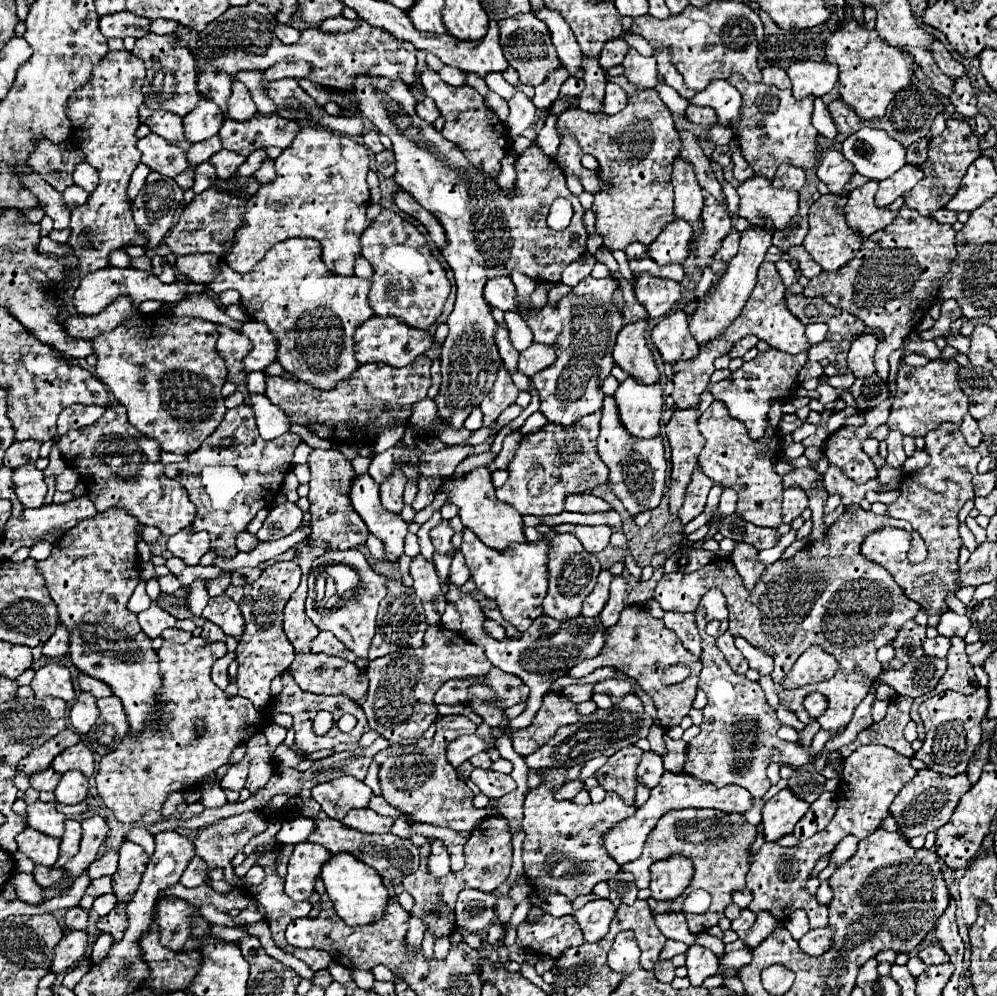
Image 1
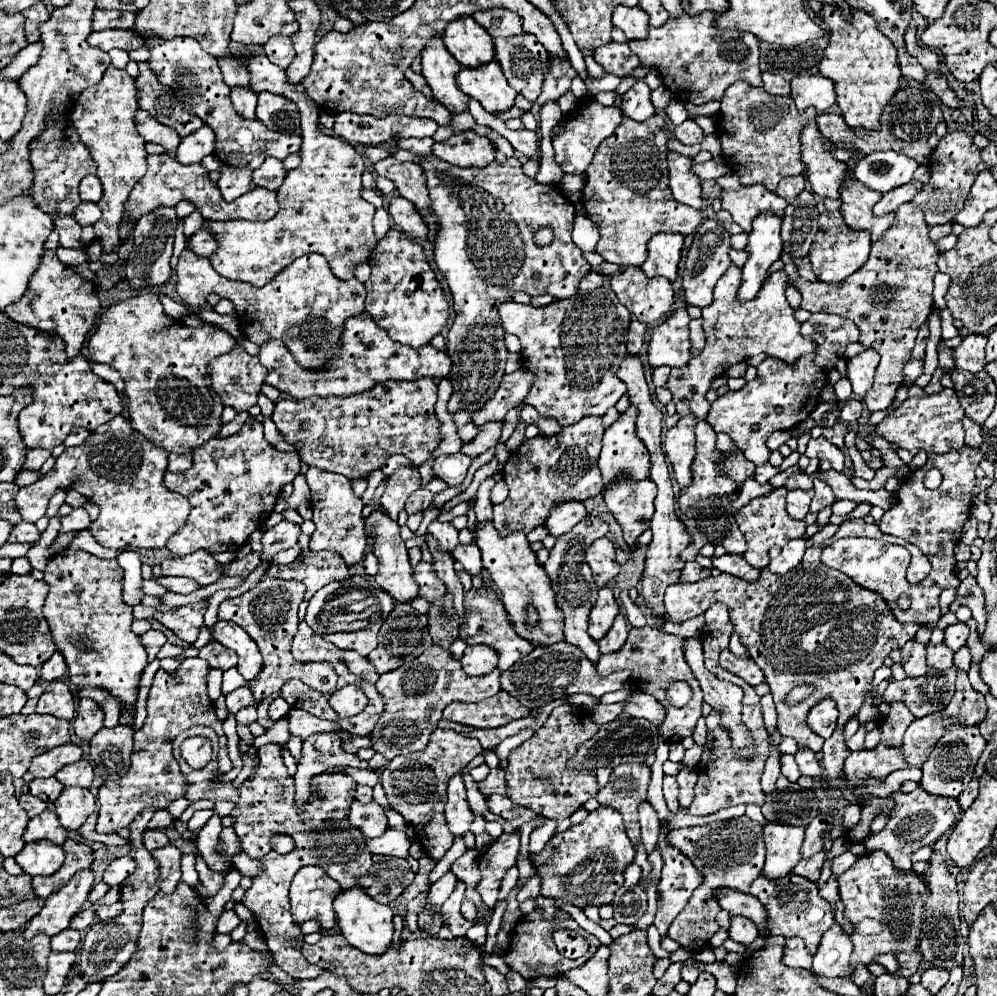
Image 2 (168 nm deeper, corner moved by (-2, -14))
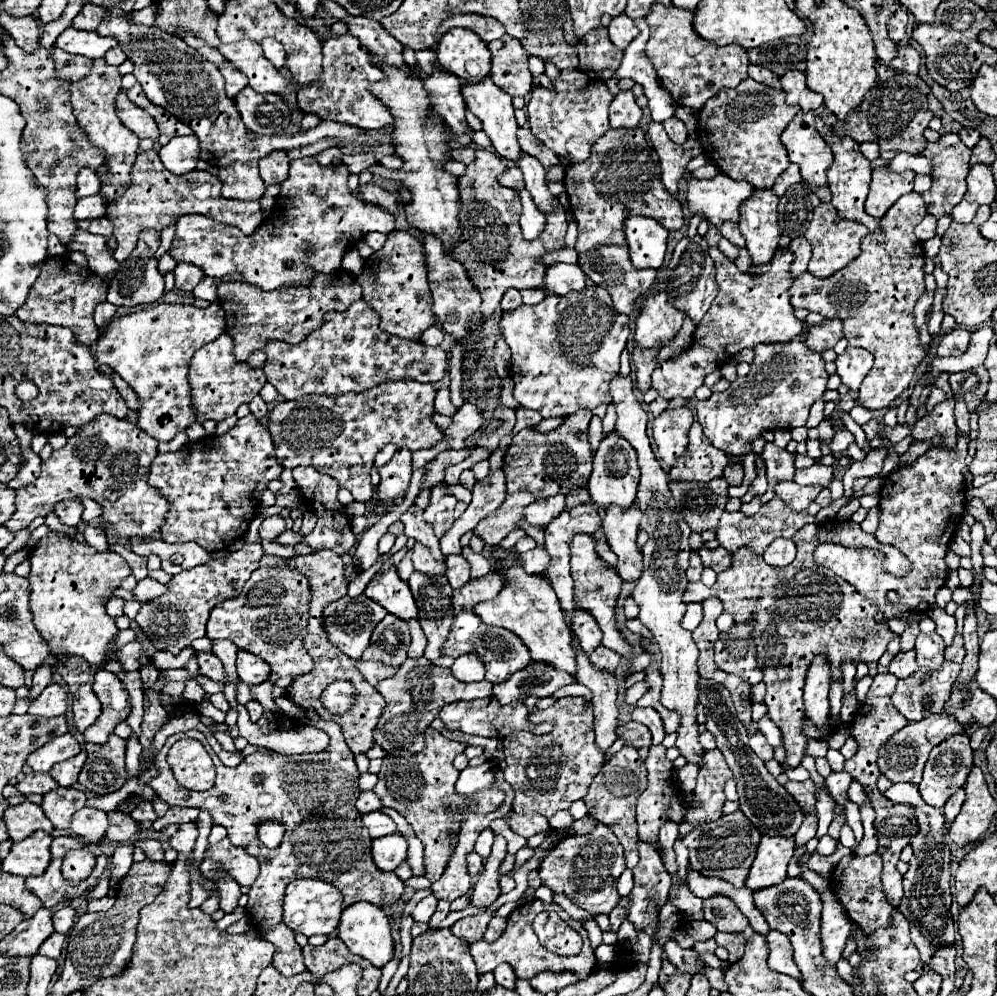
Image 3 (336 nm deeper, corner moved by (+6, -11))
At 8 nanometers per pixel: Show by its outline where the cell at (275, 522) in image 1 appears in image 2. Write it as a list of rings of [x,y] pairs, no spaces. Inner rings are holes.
[[[288,520],[278,522],[274,528],[266,530],[262,536],[262,552],[268,556],[276,556],[280,550],[288,550],[296,546],[300,534],[300,526]]]

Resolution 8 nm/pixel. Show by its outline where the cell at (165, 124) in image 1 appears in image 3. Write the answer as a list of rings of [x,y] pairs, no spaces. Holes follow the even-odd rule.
[[[122,91],[116,95],[116,115],[140,139],[154,139],[154,141],[158,139],[156,121],[144,109],[136,107]]]

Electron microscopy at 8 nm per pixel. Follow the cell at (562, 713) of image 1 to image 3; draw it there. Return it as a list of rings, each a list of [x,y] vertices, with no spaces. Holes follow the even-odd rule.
[[[582,697],[558,699],[552,707],[536,711],[528,716],[533,724],[554,721],[554,731],[550,735],[532,735],[530,731],[512,731],[502,737],[502,747],[508,767],[504,769],[504,779],[512,785],[516,797],[514,813],[540,813],[552,817],[560,809],[570,809],[570,805],[588,793],[590,781],[600,771],[604,757],[596,751],[594,743],[594,715],[592,703]]]

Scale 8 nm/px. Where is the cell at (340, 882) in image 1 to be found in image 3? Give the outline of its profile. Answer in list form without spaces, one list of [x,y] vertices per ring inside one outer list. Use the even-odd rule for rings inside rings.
[[[354,903],[342,911],[338,937],[346,947],[382,969],[394,957],[394,939],[386,913],[372,903]]]

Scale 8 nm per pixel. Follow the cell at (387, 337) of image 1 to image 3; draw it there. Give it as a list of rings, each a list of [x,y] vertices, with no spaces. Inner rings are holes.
[[[360,299],[346,311],[328,311],[324,315],[324,323],[300,345],[270,341],[264,349],[268,355],[264,367],[268,383],[272,383],[284,399],[298,399],[306,393],[362,393],[388,381],[414,379],[420,383],[436,383],[444,377],[448,357],[442,347],[428,347],[420,341],[404,341],[384,333],[378,325],[380,315],[372,311],[364,299]]]

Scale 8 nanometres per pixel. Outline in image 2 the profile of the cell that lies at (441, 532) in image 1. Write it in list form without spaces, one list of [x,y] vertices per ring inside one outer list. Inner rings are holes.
[[[434,520],[428,526],[428,532],[438,542],[438,550],[440,552],[452,552],[458,546],[458,530],[450,522],[438,522],[438,520]]]

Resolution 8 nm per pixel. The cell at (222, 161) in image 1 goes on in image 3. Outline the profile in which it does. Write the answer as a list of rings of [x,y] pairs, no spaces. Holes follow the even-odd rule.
[[[232,163],[228,167],[220,167],[218,173],[222,181],[222,197],[240,199],[240,201],[256,201],[262,199],[266,185],[258,175],[258,163]]]

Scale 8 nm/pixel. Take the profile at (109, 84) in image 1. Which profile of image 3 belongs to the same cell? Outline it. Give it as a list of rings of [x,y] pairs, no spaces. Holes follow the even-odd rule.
[[[94,59],[92,61],[92,69],[90,73],[72,83],[70,85],[72,91],[72,105],[74,105],[74,115],[78,119],[78,125],[88,133],[90,143],[94,143],[96,147],[100,147],[106,153],[106,167],[108,173],[104,175],[102,181],[102,189],[100,195],[106,203],[110,203],[116,195],[120,195],[120,191],[124,191],[130,173],[132,173],[132,165],[136,159],[136,151],[138,151],[138,137],[118,119],[116,115],[116,93],[120,91],[120,73],[116,67],[106,65],[104,59]]]

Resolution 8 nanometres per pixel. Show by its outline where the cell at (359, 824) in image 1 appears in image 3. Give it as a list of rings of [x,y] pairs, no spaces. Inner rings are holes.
[[[400,833],[372,841],[372,857],[380,871],[394,871],[402,861],[406,861],[406,851],[408,843]]]

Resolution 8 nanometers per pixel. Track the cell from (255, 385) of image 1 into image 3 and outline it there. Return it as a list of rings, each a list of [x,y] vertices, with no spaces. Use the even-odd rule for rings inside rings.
[[[256,395],[256,397],[250,401],[250,413],[252,413],[258,421],[262,421],[262,419],[266,417],[266,413],[268,413],[268,405],[264,403],[264,399],[262,399],[260,395]]]

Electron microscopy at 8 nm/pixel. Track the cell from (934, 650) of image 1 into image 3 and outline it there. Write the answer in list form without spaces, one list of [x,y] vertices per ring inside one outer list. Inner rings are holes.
[[[920,633],[916,637],[914,651],[920,667],[936,669],[944,663],[944,641],[938,633]]]

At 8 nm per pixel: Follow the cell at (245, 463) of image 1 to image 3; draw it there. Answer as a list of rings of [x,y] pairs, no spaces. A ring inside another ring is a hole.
[[[250,413],[224,435],[212,435],[206,441],[190,441],[176,453],[158,453],[150,465],[148,485],[158,489],[164,499],[168,499],[168,515],[162,525],[162,539],[166,543],[188,543],[194,541],[208,553],[226,549],[232,541],[240,539],[250,521],[254,519],[254,509],[260,503],[262,491],[268,487],[272,479],[278,479],[282,473],[280,463],[274,457],[274,443],[266,427]]]

